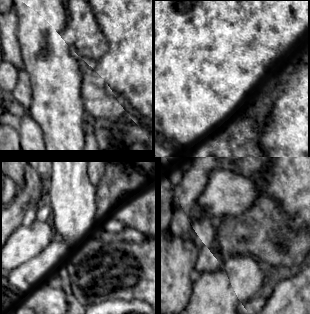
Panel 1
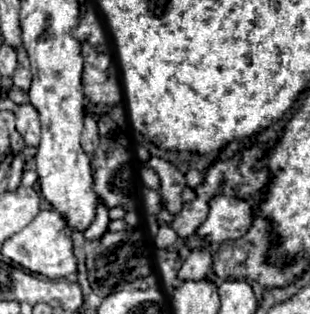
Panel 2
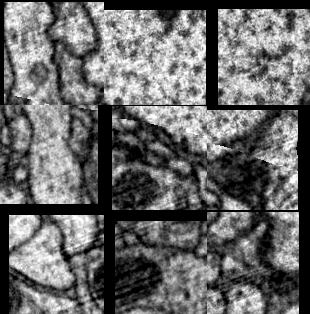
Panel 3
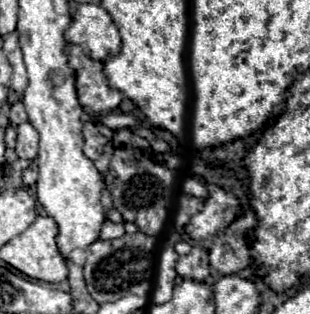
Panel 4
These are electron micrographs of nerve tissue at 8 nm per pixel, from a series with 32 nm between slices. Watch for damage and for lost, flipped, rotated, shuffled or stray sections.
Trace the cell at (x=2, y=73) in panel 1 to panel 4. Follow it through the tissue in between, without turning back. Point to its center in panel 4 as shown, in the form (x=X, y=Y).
(x=1, y=66)

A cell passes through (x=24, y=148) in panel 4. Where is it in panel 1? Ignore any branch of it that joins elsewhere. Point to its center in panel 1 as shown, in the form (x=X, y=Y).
(x=32, y=137)

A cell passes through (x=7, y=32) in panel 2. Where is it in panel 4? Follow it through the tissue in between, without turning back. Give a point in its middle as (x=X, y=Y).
(x=8, y=0)

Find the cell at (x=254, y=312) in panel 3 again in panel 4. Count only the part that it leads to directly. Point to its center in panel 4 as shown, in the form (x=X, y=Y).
(x=238, y=299)

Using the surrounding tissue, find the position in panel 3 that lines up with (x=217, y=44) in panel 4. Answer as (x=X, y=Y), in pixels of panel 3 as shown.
(x=237, y=52)

